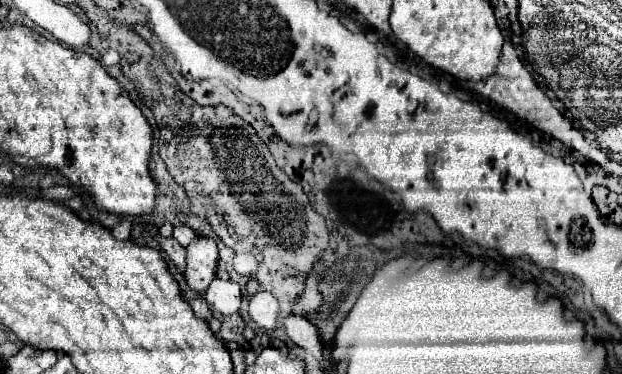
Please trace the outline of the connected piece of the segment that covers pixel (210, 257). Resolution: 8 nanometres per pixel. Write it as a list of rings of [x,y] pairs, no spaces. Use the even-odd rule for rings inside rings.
[[[197,235],[187,247],[187,265],[185,265],[185,279],[189,287],[197,293],[205,293],[207,287],[211,285],[215,277],[215,267],[217,267],[217,245],[213,239]]]

